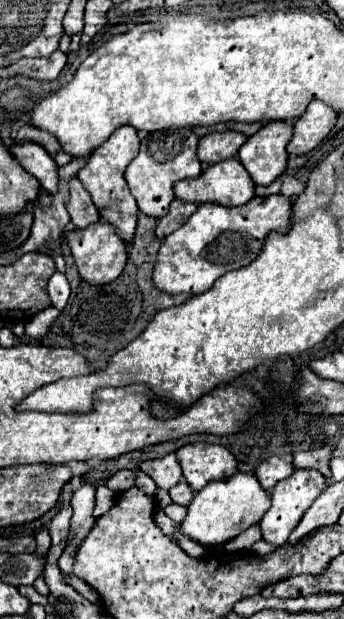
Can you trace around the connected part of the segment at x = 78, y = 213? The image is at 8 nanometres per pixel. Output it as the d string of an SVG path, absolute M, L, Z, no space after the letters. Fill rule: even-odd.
M76 177L70 181L70 203L66 205L66 209L68 209L76 229L84 229L84 227L100 221L98 209L94 207L90 193L82 187L82 183Z

